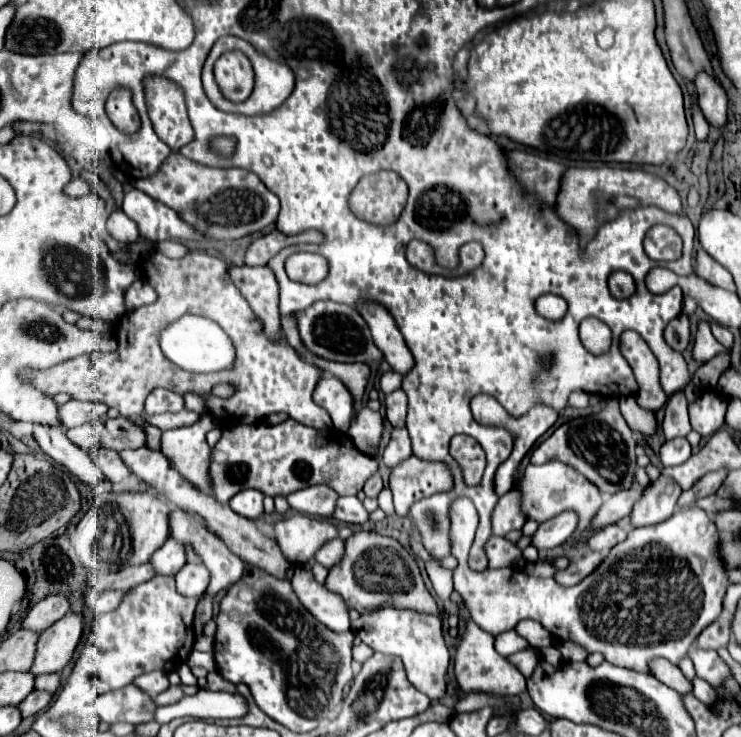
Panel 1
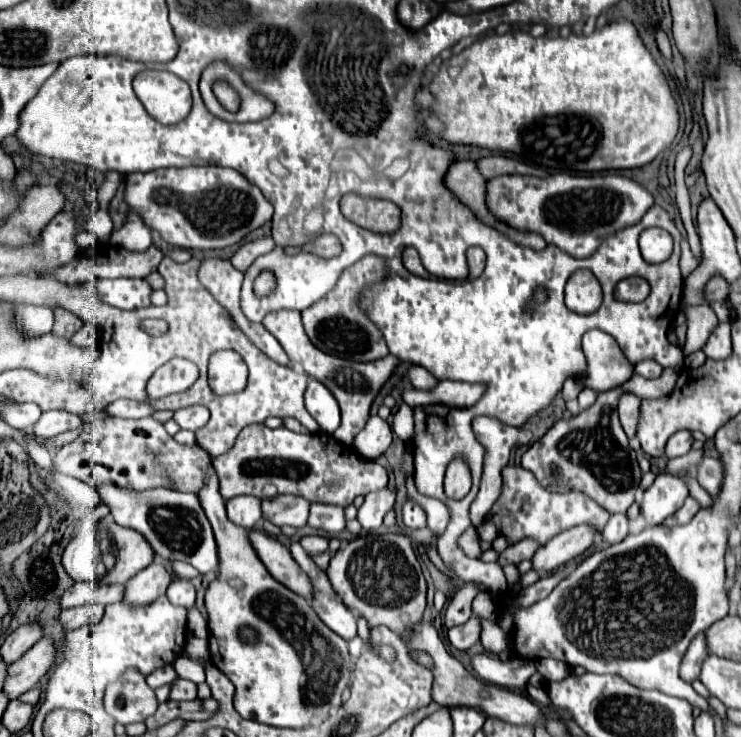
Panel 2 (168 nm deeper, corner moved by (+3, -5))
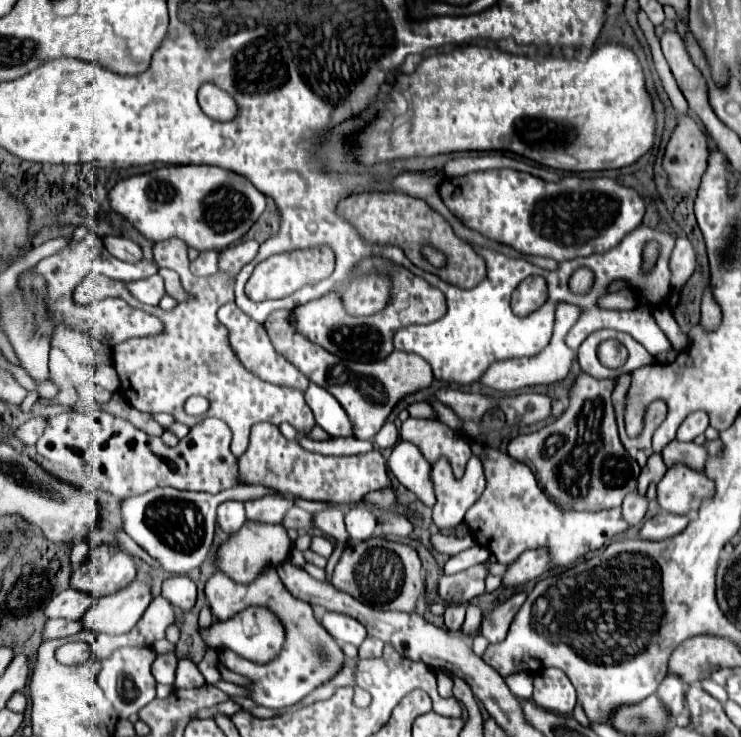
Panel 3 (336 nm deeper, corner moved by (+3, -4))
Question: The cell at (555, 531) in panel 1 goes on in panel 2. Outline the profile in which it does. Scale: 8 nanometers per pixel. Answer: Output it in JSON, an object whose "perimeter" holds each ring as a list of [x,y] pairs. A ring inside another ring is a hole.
{"perimeter":[[[522,539],[520,543],[506,547],[506,549],[498,555],[496,563],[498,563],[500,567],[504,567],[506,563],[520,563],[520,561],[524,561],[524,559],[532,559],[532,555],[534,555],[536,549],[538,549],[538,543],[536,543],[534,539]]]}

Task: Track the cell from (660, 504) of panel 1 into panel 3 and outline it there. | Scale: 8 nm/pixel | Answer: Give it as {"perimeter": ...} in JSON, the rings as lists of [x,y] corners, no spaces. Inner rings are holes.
{"perimeter":[[[686,466],[668,468],[666,476],[656,484],[658,504],[670,514],[694,514],[706,494],[710,494],[710,482],[704,474],[694,474]]]}

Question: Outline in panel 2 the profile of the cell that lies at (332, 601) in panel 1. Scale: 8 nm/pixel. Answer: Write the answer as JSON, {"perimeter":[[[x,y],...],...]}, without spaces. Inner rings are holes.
{"perimeter":[[[292,541],[290,553],[314,585],[314,603],[312,603],[312,607],[314,607],[316,615],[334,633],[338,633],[342,639],[346,639],[346,641],[354,639],[356,637],[356,615],[340,599],[336,599],[336,593],[332,591],[332,585],[330,585],[326,573],[316,567],[312,557],[302,549],[302,545],[298,541]]]}

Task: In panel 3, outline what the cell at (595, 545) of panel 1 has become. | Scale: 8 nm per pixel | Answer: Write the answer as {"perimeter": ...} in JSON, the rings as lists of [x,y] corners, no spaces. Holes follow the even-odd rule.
{"perimeter":[[[638,492],[628,494],[626,502],[622,504],[622,518],[626,520],[628,526],[638,526],[646,514],[646,508],[648,508],[648,502],[644,496],[640,496]]]}

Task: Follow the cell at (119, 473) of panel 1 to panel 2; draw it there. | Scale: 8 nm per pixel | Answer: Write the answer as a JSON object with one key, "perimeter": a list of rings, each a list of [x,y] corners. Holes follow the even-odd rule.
{"perimeter":[[[102,417],[84,421],[82,433],[52,457],[54,469],[88,485],[112,483],[118,487],[144,491],[152,487],[168,487],[178,491],[200,491],[206,483],[206,473],[212,467],[212,455],[198,443],[182,445],[174,441],[162,423],[146,419]]]}

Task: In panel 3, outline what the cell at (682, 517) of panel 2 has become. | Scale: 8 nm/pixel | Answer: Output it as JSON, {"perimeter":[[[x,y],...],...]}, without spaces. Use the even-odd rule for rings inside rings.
{"perimeter":[[[660,512],[642,526],[640,538],[646,538],[646,540],[670,538],[674,534],[680,534],[688,526],[688,522],[690,522],[688,516],[676,516],[676,514]]]}

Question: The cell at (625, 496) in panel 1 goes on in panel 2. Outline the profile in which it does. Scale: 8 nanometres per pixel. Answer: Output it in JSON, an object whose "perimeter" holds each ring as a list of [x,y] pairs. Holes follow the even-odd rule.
{"perimeter":[[[590,525],[572,527],[550,539],[546,545],[538,547],[538,553],[532,555],[532,569],[542,573],[552,573],[556,571],[556,567],[582,555],[588,547],[594,545],[594,541],[596,541],[594,527]]]}

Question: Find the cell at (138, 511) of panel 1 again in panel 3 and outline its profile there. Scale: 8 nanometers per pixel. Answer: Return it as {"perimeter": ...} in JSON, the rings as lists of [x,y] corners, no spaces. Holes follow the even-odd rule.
{"perimeter":[[[100,544],[92,548],[88,560],[72,572],[70,586],[92,594],[94,598],[112,594],[136,578],[134,558],[118,546]]]}

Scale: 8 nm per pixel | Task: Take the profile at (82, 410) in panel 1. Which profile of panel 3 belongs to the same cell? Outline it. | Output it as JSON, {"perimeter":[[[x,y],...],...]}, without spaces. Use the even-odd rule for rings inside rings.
{"perimeter":[[[36,416],[36,418],[30,418],[28,422],[24,422],[18,432],[16,432],[16,438],[20,438],[24,444],[36,444],[38,438],[44,434],[48,426],[48,418],[46,416]]]}

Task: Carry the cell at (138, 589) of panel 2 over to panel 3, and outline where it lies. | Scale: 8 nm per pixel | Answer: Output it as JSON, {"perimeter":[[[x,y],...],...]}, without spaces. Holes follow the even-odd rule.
{"perimeter":[[[134,580],[126,588],[94,602],[94,606],[90,606],[90,610],[82,618],[84,628],[108,634],[122,634],[134,628],[134,624],[148,608],[150,600],[152,586],[148,582]]]}

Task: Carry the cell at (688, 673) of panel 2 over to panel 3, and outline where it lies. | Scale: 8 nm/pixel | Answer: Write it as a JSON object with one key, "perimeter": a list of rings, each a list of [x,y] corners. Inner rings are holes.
{"perimeter":[[[670,674],[656,694],[662,698],[662,702],[666,702],[666,706],[670,706],[670,710],[674,710],[674,718],[682,712],[686,702],[686,688],[678,674]]]}

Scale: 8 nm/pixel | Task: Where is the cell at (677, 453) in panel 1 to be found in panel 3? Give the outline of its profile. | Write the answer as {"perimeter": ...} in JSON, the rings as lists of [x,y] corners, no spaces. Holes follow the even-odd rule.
{"perimeter":[[[698,412],[698,414],[690,414],[690,416],[680,424],[676,438],[678,438],[678,442],[690,442],[690,440],[694,440],[696,436],[704,434],[706,428],[708,428],[708,418],[706,418],[706,414],[700,414],[700,412]]]}

